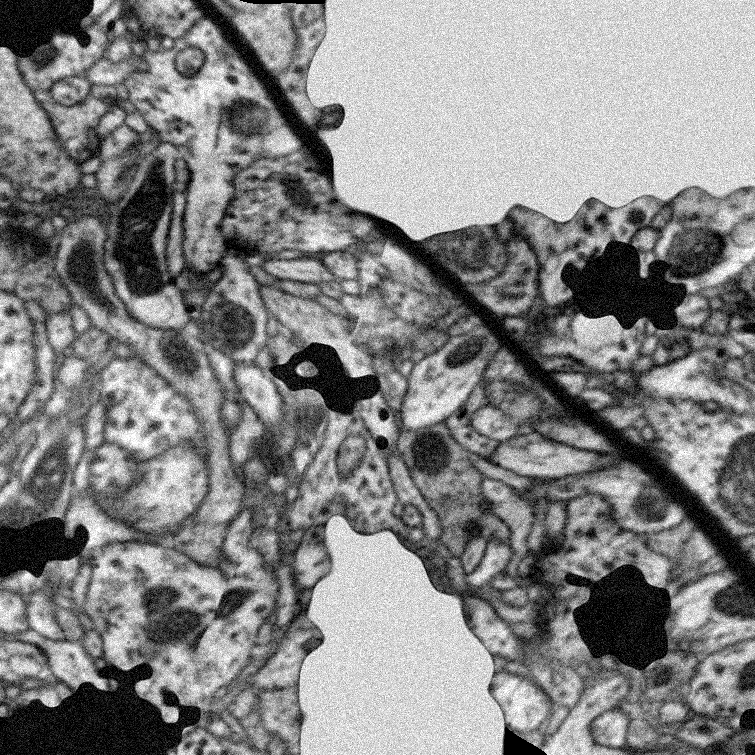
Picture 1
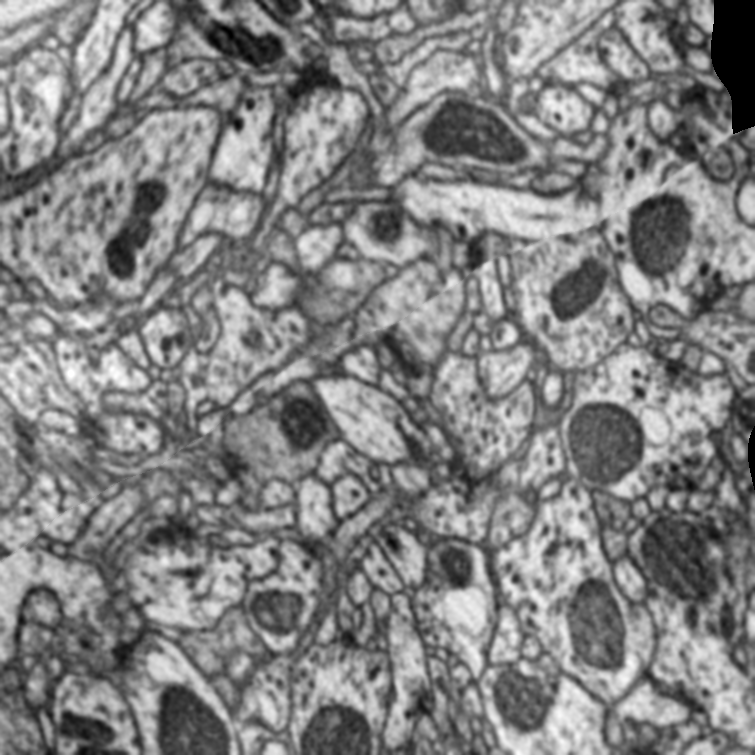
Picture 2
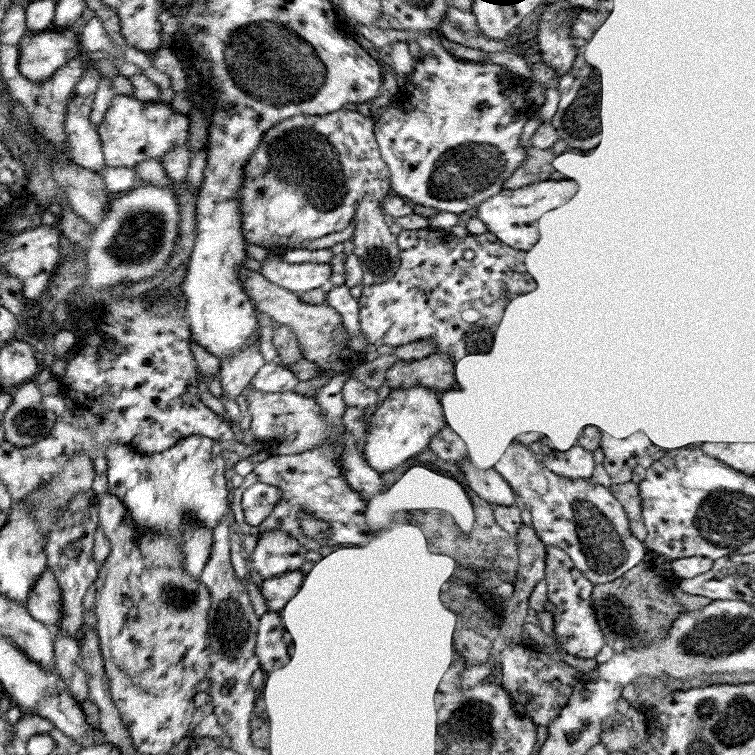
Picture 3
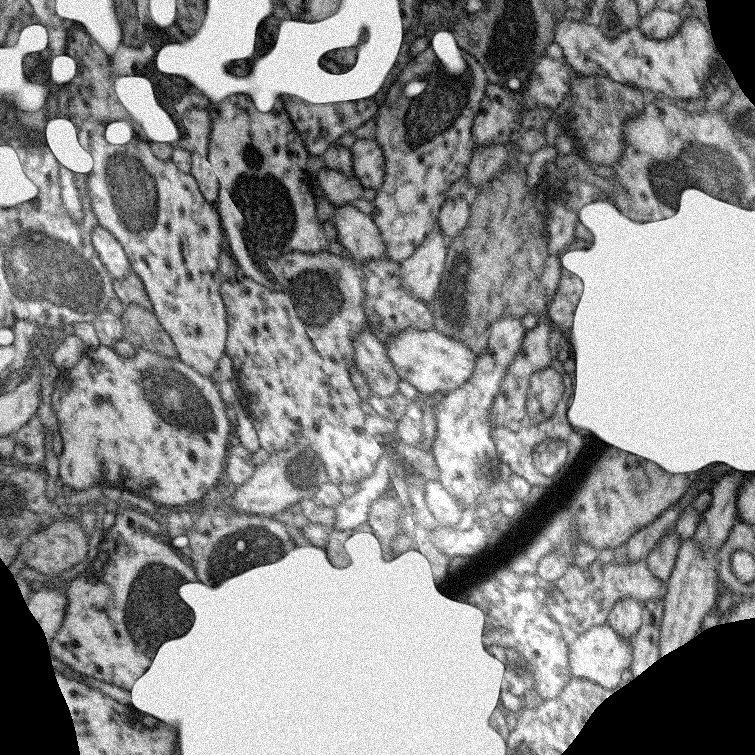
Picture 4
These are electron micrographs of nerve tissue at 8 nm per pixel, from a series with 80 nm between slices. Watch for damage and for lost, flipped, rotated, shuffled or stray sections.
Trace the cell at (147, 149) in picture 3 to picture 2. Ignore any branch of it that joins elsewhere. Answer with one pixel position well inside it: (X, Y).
(562, 108)

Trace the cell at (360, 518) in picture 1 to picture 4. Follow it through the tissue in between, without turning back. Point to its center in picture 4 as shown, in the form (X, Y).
(515, 436)

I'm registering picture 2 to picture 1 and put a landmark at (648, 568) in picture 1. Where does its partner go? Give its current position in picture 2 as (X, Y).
(207, 615)

